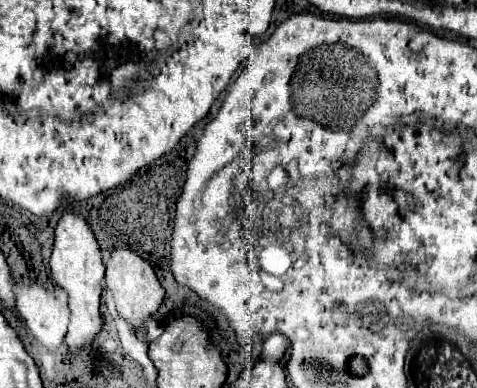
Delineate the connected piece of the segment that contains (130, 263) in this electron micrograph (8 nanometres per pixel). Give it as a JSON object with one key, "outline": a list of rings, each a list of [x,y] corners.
{"outline":[[[112,250],[106,262],[106,288],[112,292],[118,316],[134,330],[144,330],[146,320],[160,308],[164,300],[164,288],[160,286],[152,266],[130,250]]]}

